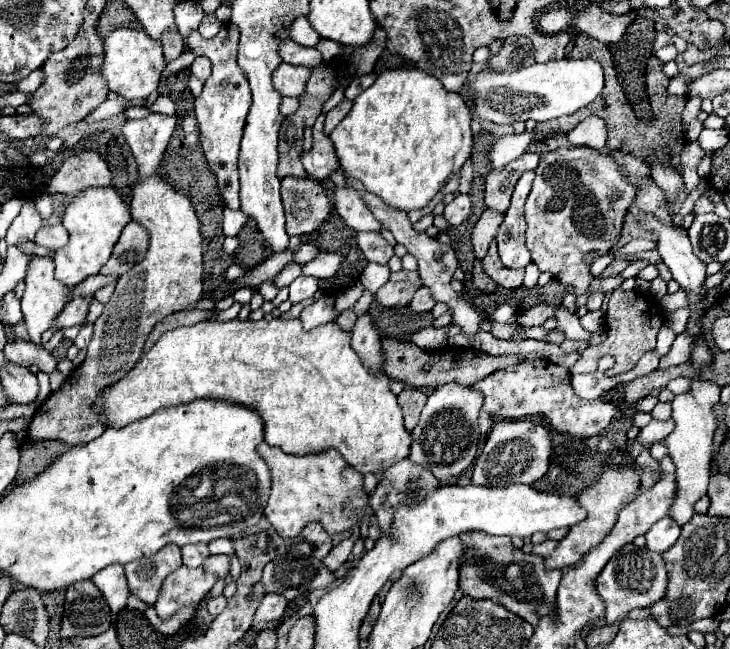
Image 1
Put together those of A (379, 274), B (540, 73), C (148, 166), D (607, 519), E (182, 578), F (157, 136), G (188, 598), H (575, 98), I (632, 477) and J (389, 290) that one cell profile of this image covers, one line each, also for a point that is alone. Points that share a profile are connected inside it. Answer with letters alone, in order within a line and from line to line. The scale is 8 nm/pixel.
A
B H
C F
D I
E G
J

